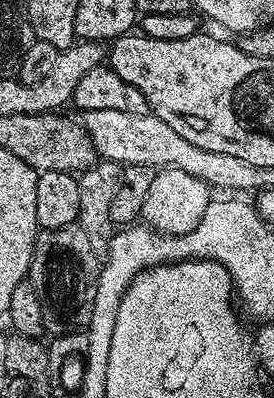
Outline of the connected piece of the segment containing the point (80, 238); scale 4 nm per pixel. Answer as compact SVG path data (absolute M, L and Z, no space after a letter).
M74 223L58 229L38 232L28 276L37 290L43 307L45 333L58 337L84 330L91 319L95 303L97 277L101 274L102 258L97 257L98 246L87 239L87 231Z

